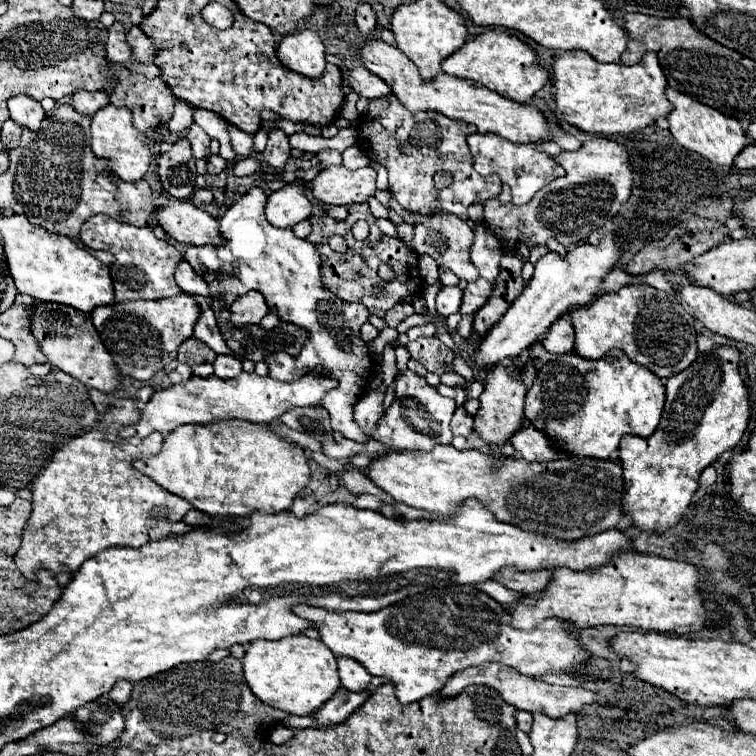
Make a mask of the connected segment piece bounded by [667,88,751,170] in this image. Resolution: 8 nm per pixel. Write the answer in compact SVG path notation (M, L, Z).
M667 88L667 98L675 106L673 112L667 118L669 120L669 130L671 130L673 138L681 146L685 146L685 148L701 154L703 158L707 158L715 166L731 170L737 154L745 146L751 144L751 138L745 136L745 130L741 128L741 124L737 120L733 120L731 116L725 116L725 114L717 112L715 108L703 106L701 102L697 102L697 100L693 100L693 98L689 98L689 96L673 90L673 88Z

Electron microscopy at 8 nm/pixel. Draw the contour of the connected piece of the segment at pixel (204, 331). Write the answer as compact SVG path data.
M195 296L195 302L201 308L199 320L195 324L195 338L203 340L217 354L233 354L233 352L229 352L229 348L225 348L225 340L223 340L223 336L221 336L221 332L217 328L217 322L215 322L215 316L213 316L213 310L211 310L207 298Z

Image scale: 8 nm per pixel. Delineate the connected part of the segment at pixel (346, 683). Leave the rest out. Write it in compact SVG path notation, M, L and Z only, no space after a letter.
M339 658L339 678L343 688L351 690L351 692L361 692L369 686L371 674L365 670L365 666L357 664L357 660L353 658Z

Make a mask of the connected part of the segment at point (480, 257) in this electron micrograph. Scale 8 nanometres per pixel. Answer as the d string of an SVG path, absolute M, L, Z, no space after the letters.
M481 222L473 230L473 244L471 244L471 262L479 270L479 276L493 282L500 272L500 259L503 250L499 238L493 230Z

